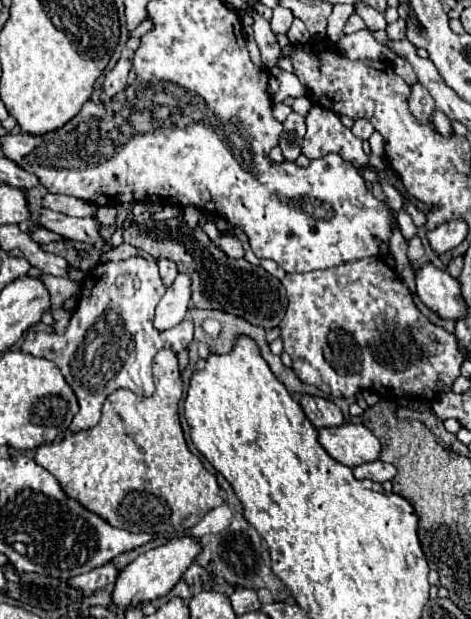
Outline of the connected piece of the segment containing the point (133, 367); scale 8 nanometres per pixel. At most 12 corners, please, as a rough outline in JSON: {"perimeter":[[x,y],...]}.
{"perimeter":[[155,260],[101,262],[63,334],[21,350],[55,362],[95,426],[119,388],[155,390],[157,350],[193,320],[153,326],[167,286]]}

